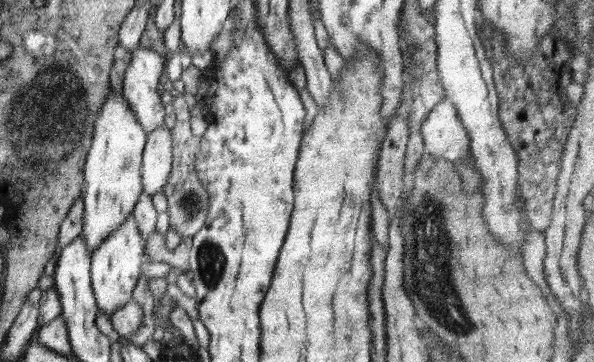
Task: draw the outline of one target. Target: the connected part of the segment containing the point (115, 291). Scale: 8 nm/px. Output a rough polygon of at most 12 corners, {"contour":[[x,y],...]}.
{"contour":[[134,215],[91,256],[98,312],[132,301],[146,262]]}

